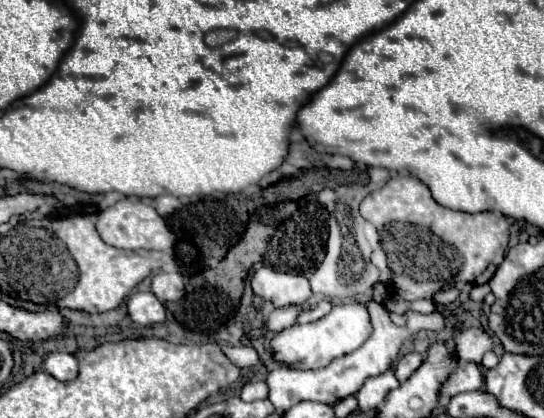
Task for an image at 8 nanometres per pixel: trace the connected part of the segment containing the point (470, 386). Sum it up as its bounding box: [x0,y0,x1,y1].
[440,361,484,399]

